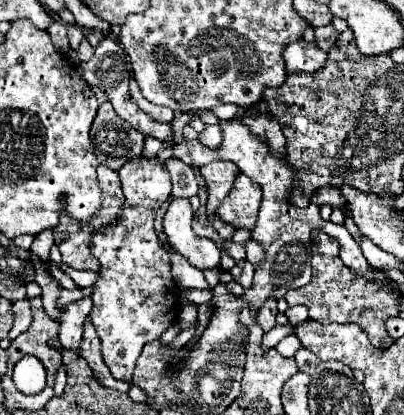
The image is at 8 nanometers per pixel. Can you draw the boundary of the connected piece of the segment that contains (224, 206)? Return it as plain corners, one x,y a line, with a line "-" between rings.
239,174
229,194
221,200
217,216
233,228
255,228
257,212
261,202
261,186
247,176

